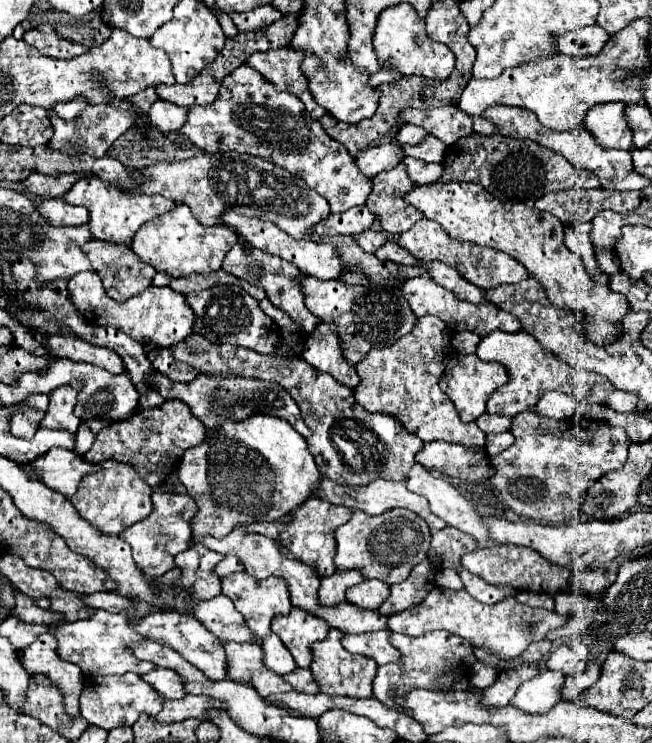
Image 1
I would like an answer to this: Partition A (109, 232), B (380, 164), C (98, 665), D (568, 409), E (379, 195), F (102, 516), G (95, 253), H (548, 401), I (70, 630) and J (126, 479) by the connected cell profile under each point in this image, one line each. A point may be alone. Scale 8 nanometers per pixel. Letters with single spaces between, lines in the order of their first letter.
A
B
C I
D H
E
F J
G

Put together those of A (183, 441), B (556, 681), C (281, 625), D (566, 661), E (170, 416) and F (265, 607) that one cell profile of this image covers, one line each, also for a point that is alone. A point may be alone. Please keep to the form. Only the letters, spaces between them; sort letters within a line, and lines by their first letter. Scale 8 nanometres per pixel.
A E
B
C
D
F

